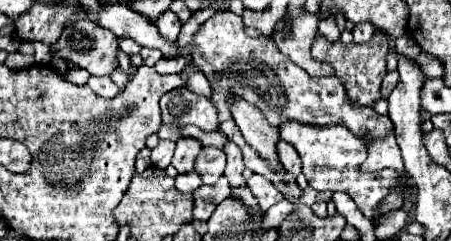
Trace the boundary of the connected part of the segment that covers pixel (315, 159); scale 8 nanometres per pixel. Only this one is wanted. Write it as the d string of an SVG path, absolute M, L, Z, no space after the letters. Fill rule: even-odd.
M289 121L287 125L281 125L281 139L285 139L287 143L291 143L301 161L303 161L303 175L307 177L309 185L317 191L345 191L355 205L359 207L359 211L367 217L367 219L375 219L383 199L397 191L401 185L401 195L403 199L413 197L415 189L413 185L405 183L405 177L401 177L397 171L393 169L381 169L375 173L365 173L361 171L361 163L367 159L367 145L363 141L357 141L357 137L353 137L353 133L349 129L345 129L343 125L333 125L333 127L313 127L313 125L301 125L295 121Z

